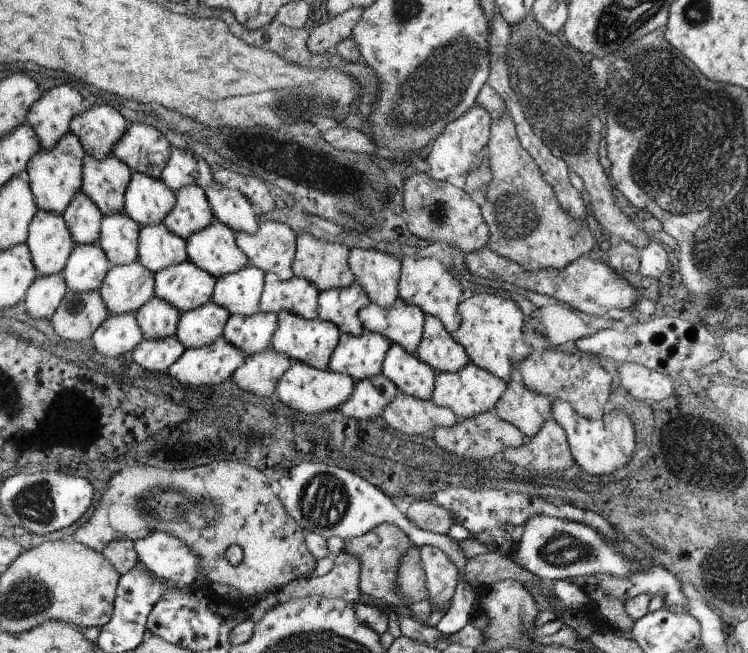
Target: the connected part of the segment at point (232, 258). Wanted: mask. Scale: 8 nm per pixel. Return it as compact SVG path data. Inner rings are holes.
M214 220L210 226L195 232L188 240L185 240L187 260L203 271L210 273L215 279L238 272L249 265L249 260L238 248L235 237L236 234L228 225Z

